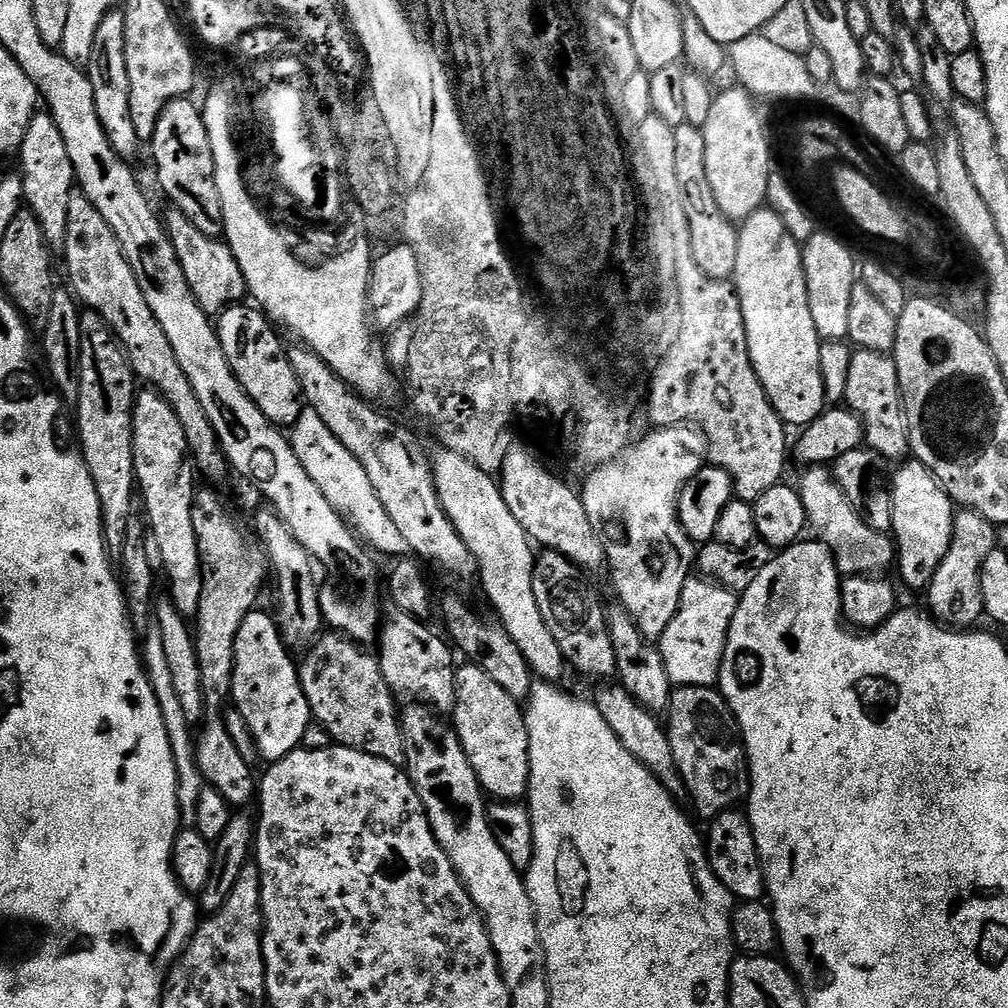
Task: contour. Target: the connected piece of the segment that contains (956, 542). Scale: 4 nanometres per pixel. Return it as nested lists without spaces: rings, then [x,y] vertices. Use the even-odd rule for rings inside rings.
[[[960,510],[956,513],[954,532],[949,549],[936,570],[932,581],[928,583],[926,595],[928,595],[927,611],[941,625],[951,626],[956,630],[968,630],[982,620],[984,616],[984,599],[982,598],[982,582],[980,571],[986,554],[997,547],[997,525],[990,523],[982,514]]]

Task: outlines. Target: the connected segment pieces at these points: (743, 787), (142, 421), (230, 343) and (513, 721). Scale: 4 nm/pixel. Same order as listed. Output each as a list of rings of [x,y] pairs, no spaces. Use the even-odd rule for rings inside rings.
[[[696,685],[677,687],[666,709],[666,731],[674,762],[684,783],[686,796],[692,799],[698,815],[704,822],[729,811],[745,799],[750,787],[748,758],[736,715],[728,708],[723,696],[715,687],[699,688]]]
[[[144,390],[137,395],[136,406],[132,410],[132,441],[134,442],[134,470],[139,495],[144,496],[144,508],[147,527],[150,529],[151,539],[156,539],[154,548],[160,551],[160,560],[168,571],[168,592],[170,602],[180,611],[181,616],[192,618],[197,615],[199,602],[204,589],[205,569],[200,559],[200,547],[192,526],[192,501],[195,499],[198,485],[192,477],[193,465],[190,463],[190,449],[188,439],[182,430],[182,422],[178,422],[178,414],[155,390]]]
[[[244,307],[225,308],[218,317],[220,341],[224,343],[228,365],[240,377],[240,384],[247,388],[249,398],[260,407],[267,420],[277,426],[291,426],[302,411],[300,379],[288,361],[286,344],[276,337],[273,321],[259,307]]]
[[[464,662],[456,668],[456,706],[454,709],[456,736],[464,748],[466,758],[478,778],[480,787],[493,801],[516,802],[528,791],[530,758],[528,757],[528,727],[524,724],[521,705],[486,674],[478,665]]]

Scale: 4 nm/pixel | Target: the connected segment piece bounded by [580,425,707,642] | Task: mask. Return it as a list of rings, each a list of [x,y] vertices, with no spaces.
[[[672,425],[668,428],[656,428],[642,440],[637,439],[632,445],[621,452],[618,457],[593,469],[587,475],[589,477],[584,484],[584,490],[581,489],[580,492],[584,509],[586,509],[586,514],[588,515],[588,520],[590,520],[597,531],[602,533],[603,539],[605,540],[606,568],[607,570],[610,570],[610,580],[617,596],[620,598],[619,603],[626,608],[630,615],[632,615],[642,636],[652,642],[657,641],[660,638],[661,634],[666,630],[666,626],[668,626],[672,621],[672,618],[674,618],[679,608],[682,588],[686,579],[691,575],[697,561],[698,548],[690,539],[689,535],[682,530],[680,516],[677,514],[677,499],[680,497],[686,482],[704,467],[706,459],[707,440],[703,433],[698,431],[695,427],[689,425]]]

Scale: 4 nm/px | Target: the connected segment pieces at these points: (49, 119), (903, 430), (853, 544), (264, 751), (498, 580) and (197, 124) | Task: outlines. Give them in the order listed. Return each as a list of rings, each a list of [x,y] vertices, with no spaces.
[[[37,111],[26,130],[26,138],[18,153],[18,160],[24,163],[24,199],[27,207],[38,218],[49,245],[63,245],[68,229],[70,198],[77,187],[76,171],[66,151],[66,141],[52,115],[47,111]]]
[[[865,348],[853,351],[850,374],[846,378],[847,407],[860,417],[864,427],[864,444],[883,456],[885,461],[900,462],[909,455],[908,420],[904,417],[904,402],[900,399],[900,383],[895,359],[882,352]]]
[[[816,470],[813,476],[804,480],[804,488],[799,489],[808,511],[809,525],[820,531],[819,539],[832,551],[836,562],[836,571],[841,577],[875,576],[884,574],[896,559],[896,545],[888,534],[875,532],[864,520],[863,515],[848,501],[844,491],[836,485],[833,473],[828,470]]]
[[[253,610],[248,613],[248,616],[245,617],[244,621],[241,622],[241,628],[237,632],[236,636],[236,647],[235,647],[235,668],[230,673],[230,679],[232,679],[232,700],[234,703],[235,711],[240,712],[241,718],[244,719],[245,725],[248,727],[249,734],[252,736],[253,742],[256,744],[257,753],[262,757],[265,756],[265,761],[275,762],[282,759],[286,754],[296,751],[297,748],[301,747],[304,735],[308,729],[309,724],[313,723],[312,711],[308,705],[308,699],[306,694],[302,690],[300,685],[300,673],[298,671],[297,665],[292,664],[292,660],[288,657],[288,652],[284,649],[284,640],[285,637],[282,635],[280,628],[278,627],[275,619],[271,615],[268,616],[261,610]]]
[[[440,450],[436,460],[434,456],[432,479],[436,481],[436,493],[445,514],[476,559],[478,581],[497,612],[495,615],[499,623],[510,634],[514,646],[522,650],[522,658],[526,658],[533,675],[547,683],[559,683],[566,661],[542,618],[539,603],[534,598],[534,586],[531,585],[532,570],[538,556],[536,552],[532,553],[534,544],[526,530],[506,506],[501,485],[464,456],[447,450]]]
[[[181,98],[170,102],[162,110],[156,123],[156,129],[150,141],[152,156],[156,159],[156,176],[160,179],[160,188],[172,199],[171,203],[180,209],[202,234],[219,237],[224,231],[222,201],[214,179],[214,154],[210,150],[210,134],[206,134],[204,113],[199,107],[191,104],[191,99]]]

